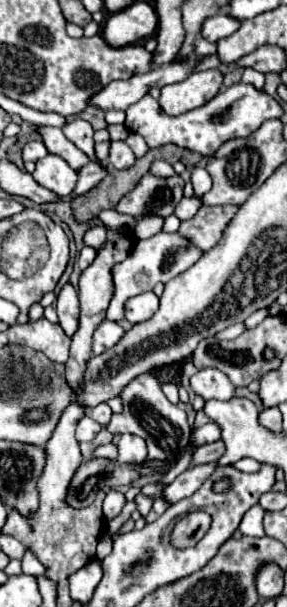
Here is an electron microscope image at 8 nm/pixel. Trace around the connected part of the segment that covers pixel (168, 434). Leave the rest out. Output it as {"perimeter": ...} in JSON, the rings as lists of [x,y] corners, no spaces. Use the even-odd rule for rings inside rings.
{"perimeter":[[[143,373],[135,377],[127,387],[123,387],[123,393],[119,395],[123,401],[123,411],[113,413],[111,423],[107,429],[115,435],[119,433],[133,433],[145,439],[147,443],[147,459],[145,461],[169,461],[179,457],[179,453],[185,449],[191,427],[187,423],[187,415],[177,405],[169,403],[169,399],[161,391],[161,383],[153,373]]]}

